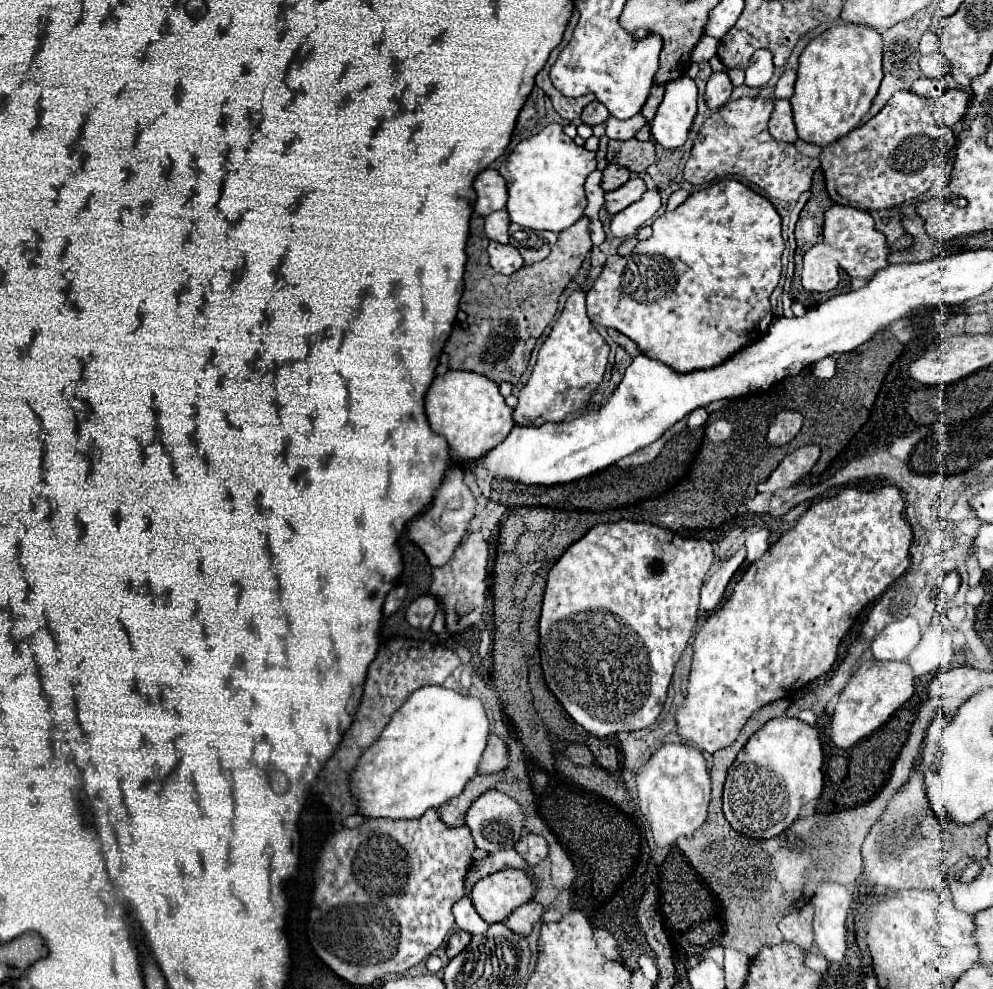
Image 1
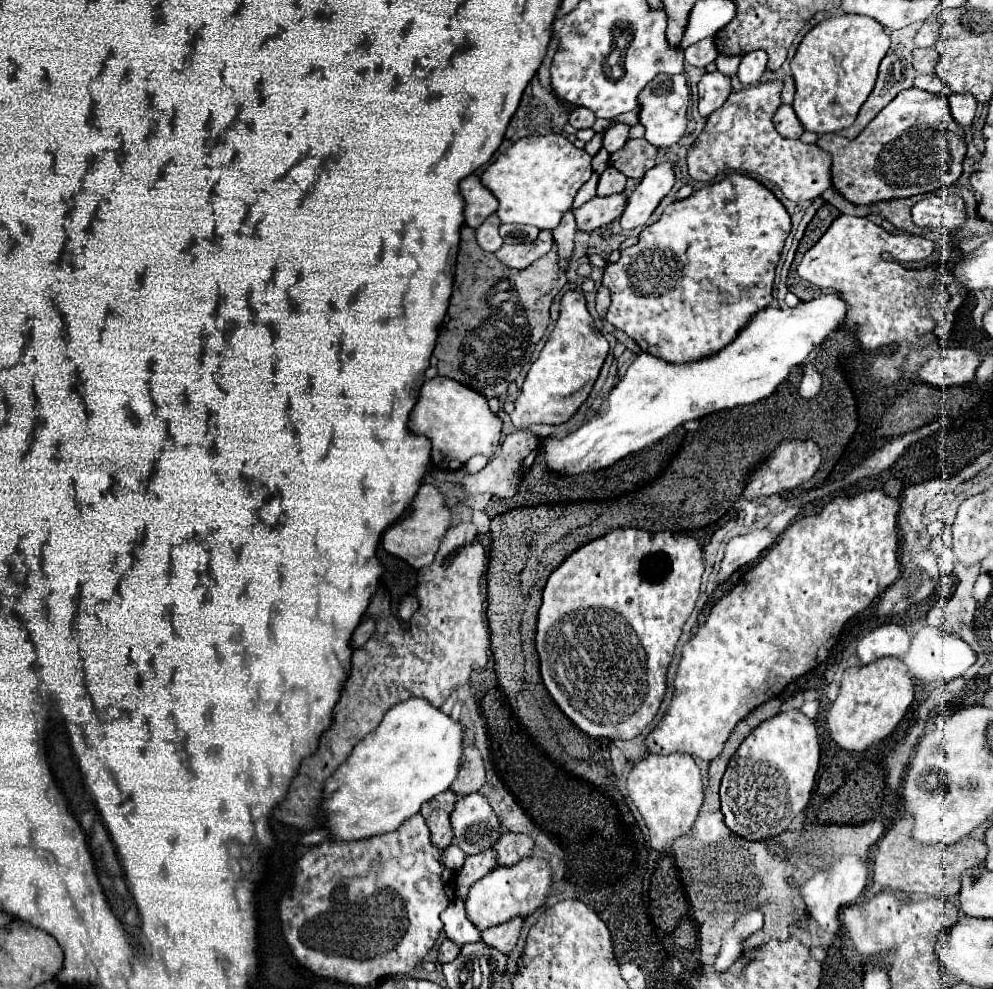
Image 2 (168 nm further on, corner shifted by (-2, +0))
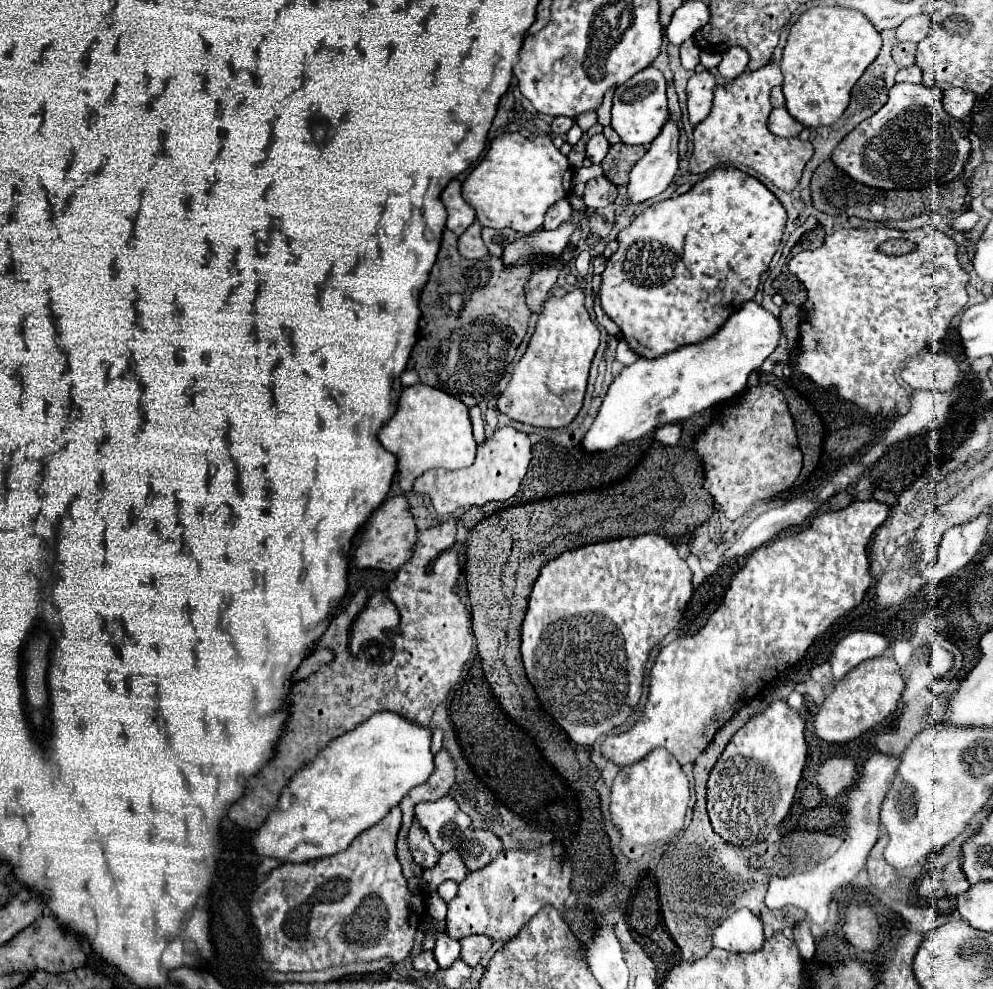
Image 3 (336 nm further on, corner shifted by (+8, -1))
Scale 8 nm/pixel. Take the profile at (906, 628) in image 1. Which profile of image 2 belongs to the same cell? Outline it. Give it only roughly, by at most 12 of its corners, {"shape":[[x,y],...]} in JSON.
{"shape":[[883,624],[857,644],[861,664],[903,658],[911,636],[899,624]]}

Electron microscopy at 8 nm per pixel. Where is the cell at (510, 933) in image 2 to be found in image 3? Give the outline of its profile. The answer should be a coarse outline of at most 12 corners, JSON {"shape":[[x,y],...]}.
{"shape":[[485,935],[461,939],[461,959],[475,967],[491,949]]}

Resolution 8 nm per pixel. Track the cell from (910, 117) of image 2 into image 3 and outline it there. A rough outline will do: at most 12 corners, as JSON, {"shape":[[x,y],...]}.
{"shape":[[895,83],[833,151],[877,189],[957,179],[963,123],[941,89]]}

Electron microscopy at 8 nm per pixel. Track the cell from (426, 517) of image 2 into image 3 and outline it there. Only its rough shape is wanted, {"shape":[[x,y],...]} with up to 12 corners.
{"shape":[[405,497],[363,525],[359,569],[397,571],[417,541]]}

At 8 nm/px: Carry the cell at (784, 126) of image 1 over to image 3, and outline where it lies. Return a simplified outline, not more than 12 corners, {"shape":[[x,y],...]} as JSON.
{"shape":[[785,107],[773,109],[769,131],[779,137],[797,137],[803,125]]}

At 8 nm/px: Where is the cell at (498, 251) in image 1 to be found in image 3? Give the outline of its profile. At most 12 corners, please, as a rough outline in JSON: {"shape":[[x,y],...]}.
{"shape":[[573,211],[555,231],[523,235],[503,251],[503,263],[527,263],[535,255],[557,255],[589,211]]}

